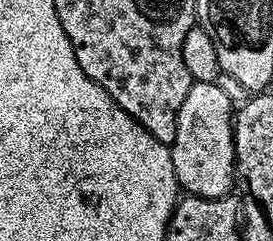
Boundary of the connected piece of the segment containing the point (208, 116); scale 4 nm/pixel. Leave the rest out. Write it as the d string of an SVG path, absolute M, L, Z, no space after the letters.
M194 82L188 90L188 98L184 98L184 106L180 106L176 118L176 138L170 145L172 166L176 170L178 187L183 193L200 198L220 198L231 195L230 187L236 184L234 166L234 117L235 105L230 105L230 96L221 88L221 83Z

